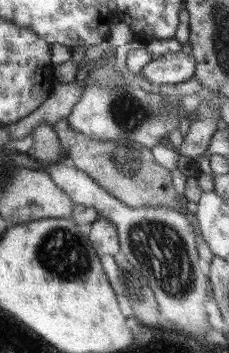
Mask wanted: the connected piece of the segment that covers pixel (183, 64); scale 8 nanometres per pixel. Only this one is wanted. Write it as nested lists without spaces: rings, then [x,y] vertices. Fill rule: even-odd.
[[[180,52],[168,53],[153,59],[139,70],[139,75],[148,80],[155,87],[162,84],[180,84],[192,78],[195,73],[196,63],[193,56]]]

